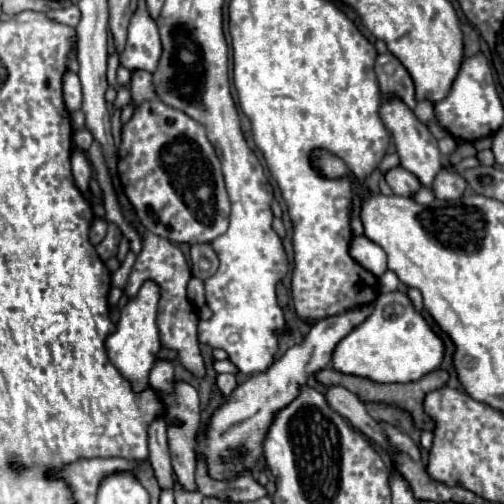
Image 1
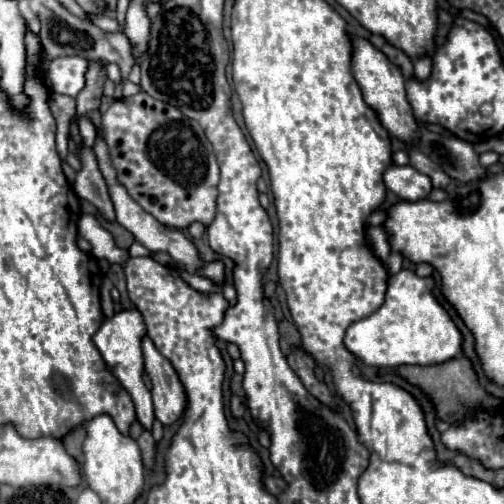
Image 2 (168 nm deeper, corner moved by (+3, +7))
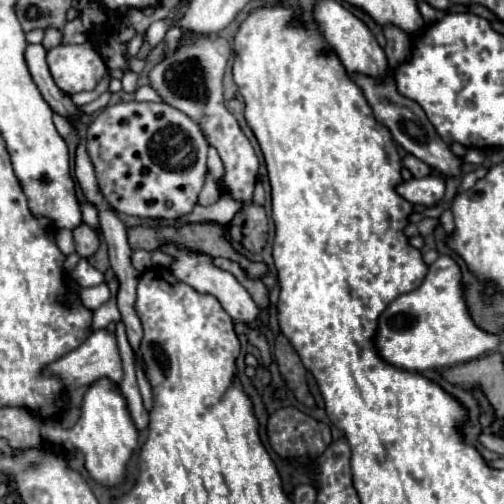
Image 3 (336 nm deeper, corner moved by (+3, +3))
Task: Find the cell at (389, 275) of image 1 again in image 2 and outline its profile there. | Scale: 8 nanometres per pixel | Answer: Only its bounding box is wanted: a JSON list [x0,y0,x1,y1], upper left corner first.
[385,252,404,275]

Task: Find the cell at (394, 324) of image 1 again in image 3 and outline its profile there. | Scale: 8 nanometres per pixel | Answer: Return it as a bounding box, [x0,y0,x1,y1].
[375,256,501,370]

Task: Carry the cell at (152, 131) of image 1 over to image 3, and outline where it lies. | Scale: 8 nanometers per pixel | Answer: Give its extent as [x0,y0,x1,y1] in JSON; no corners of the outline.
[87,102,209,220]

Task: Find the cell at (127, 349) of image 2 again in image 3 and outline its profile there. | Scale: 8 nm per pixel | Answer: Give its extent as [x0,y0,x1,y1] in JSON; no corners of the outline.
[45,330,123,390]

